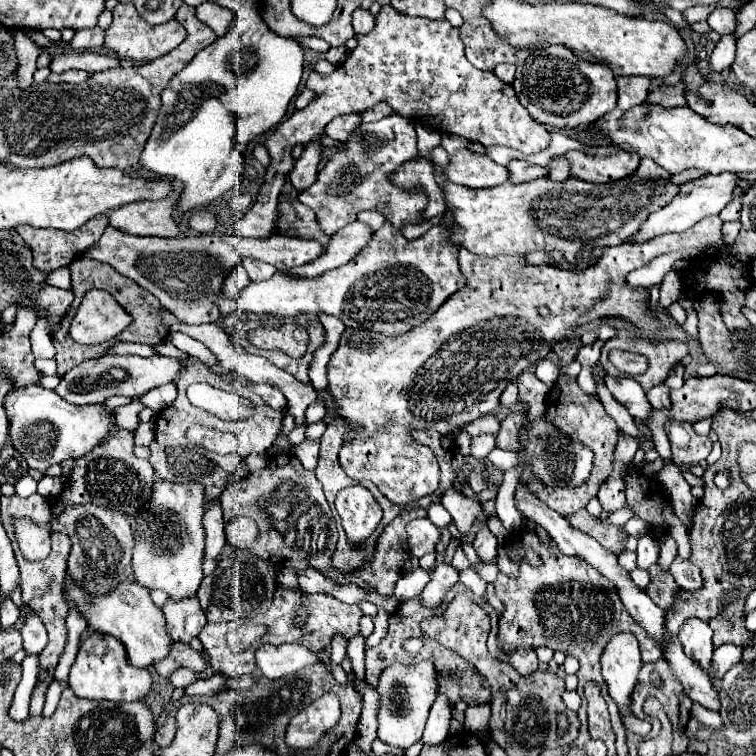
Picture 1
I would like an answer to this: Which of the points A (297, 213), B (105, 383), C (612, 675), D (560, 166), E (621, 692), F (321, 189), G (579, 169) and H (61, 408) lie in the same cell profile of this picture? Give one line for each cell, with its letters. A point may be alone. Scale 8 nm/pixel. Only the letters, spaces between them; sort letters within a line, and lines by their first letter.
A
B
C E
D
F
G
H

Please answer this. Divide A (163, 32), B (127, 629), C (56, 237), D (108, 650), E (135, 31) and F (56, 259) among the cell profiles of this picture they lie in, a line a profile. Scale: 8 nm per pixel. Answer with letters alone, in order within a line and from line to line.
A E
B
C F
D

